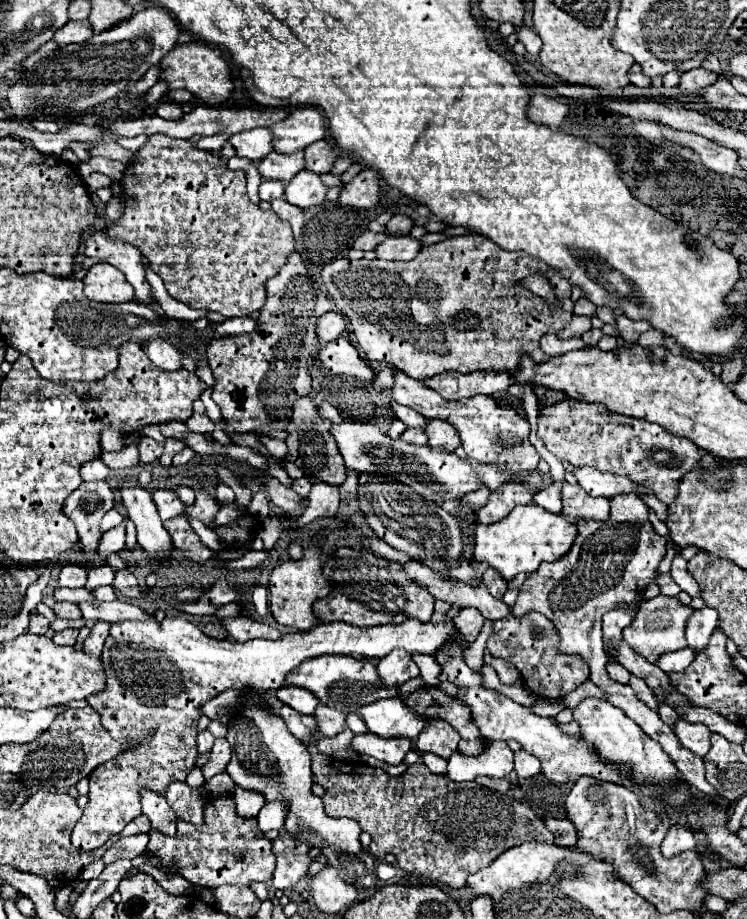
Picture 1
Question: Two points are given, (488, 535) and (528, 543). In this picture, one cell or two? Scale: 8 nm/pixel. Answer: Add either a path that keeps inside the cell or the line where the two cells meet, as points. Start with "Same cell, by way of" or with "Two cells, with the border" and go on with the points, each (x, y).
Same cell, by way of (507, 551)

